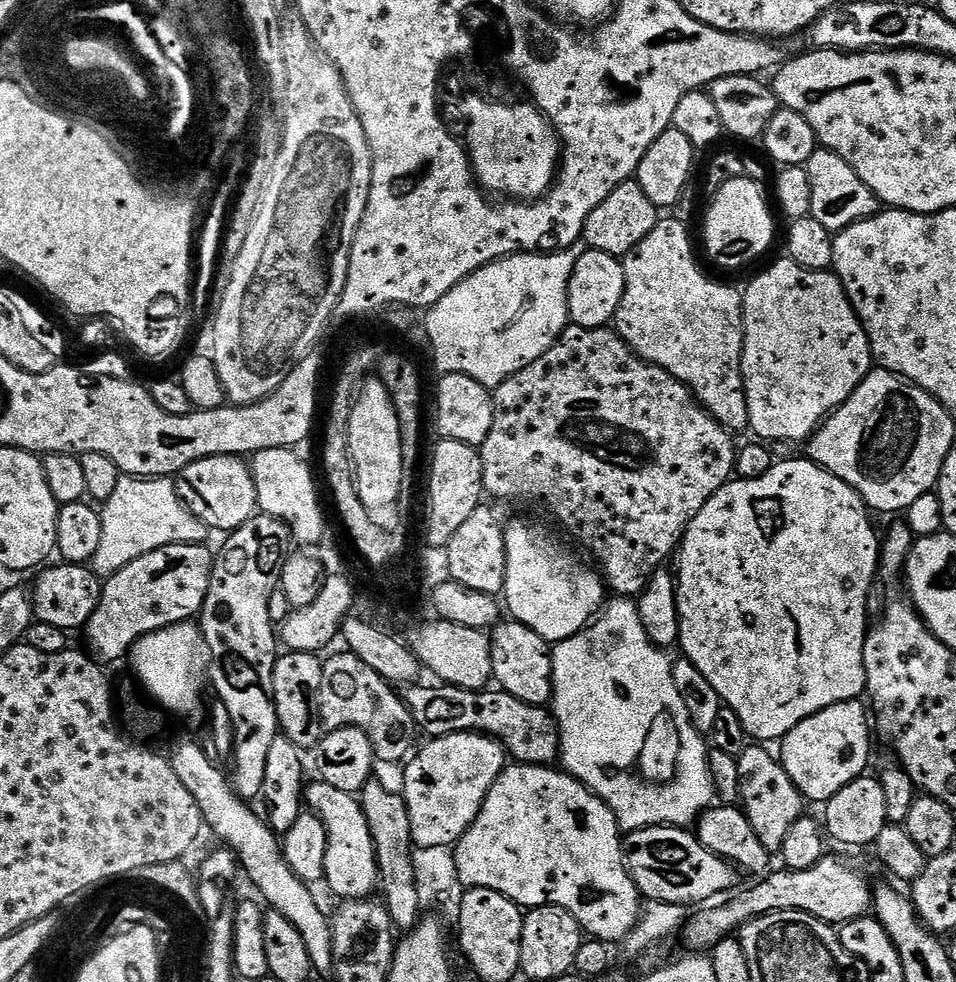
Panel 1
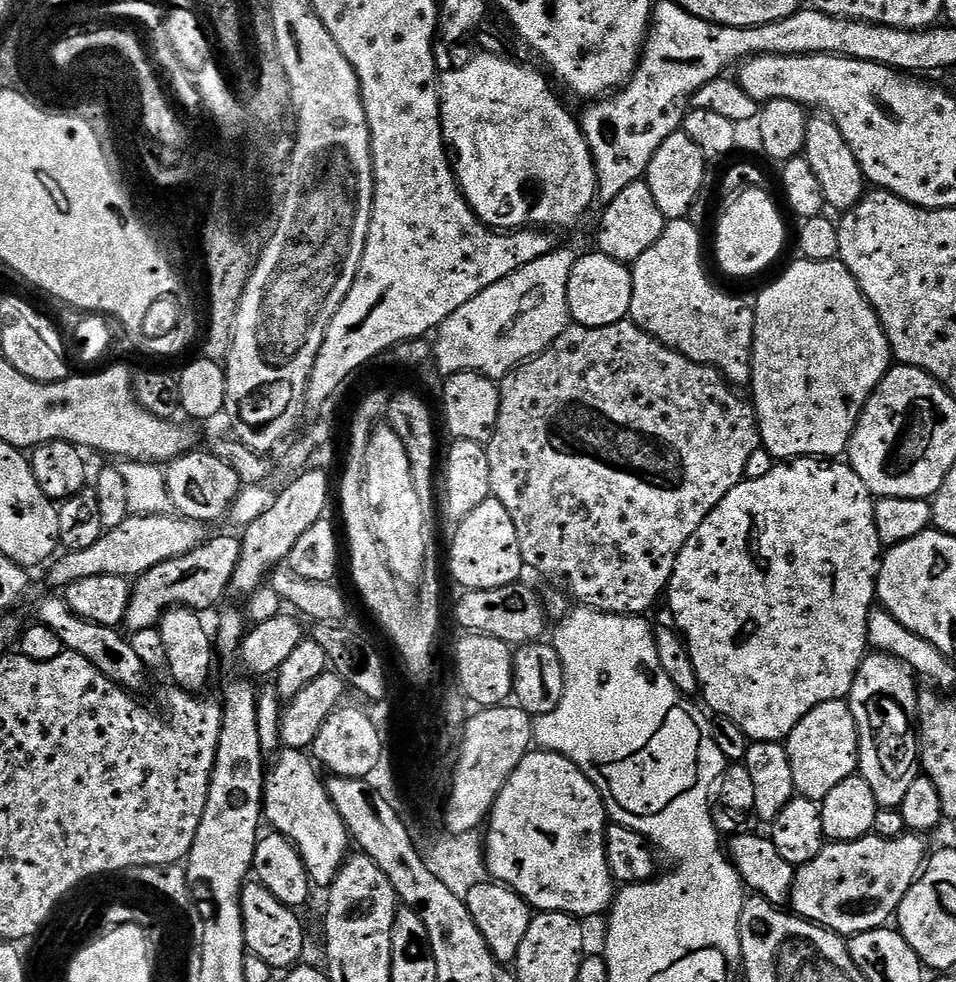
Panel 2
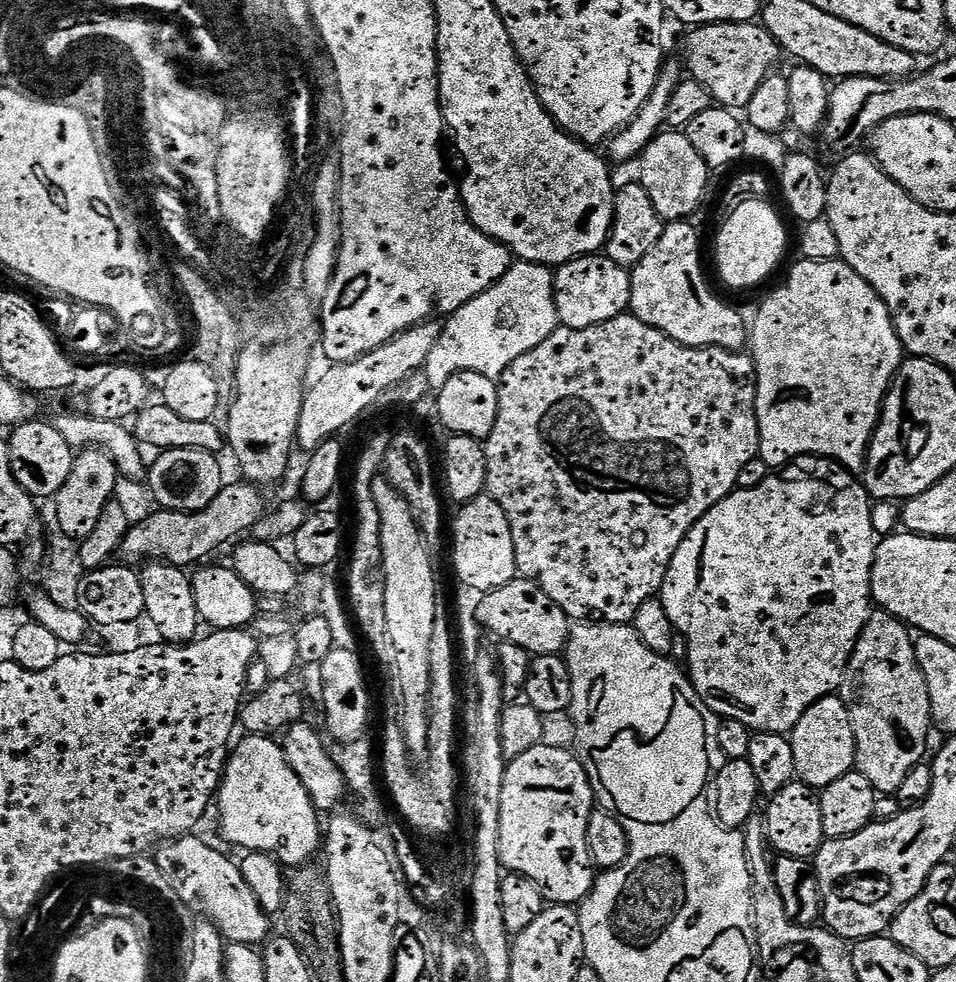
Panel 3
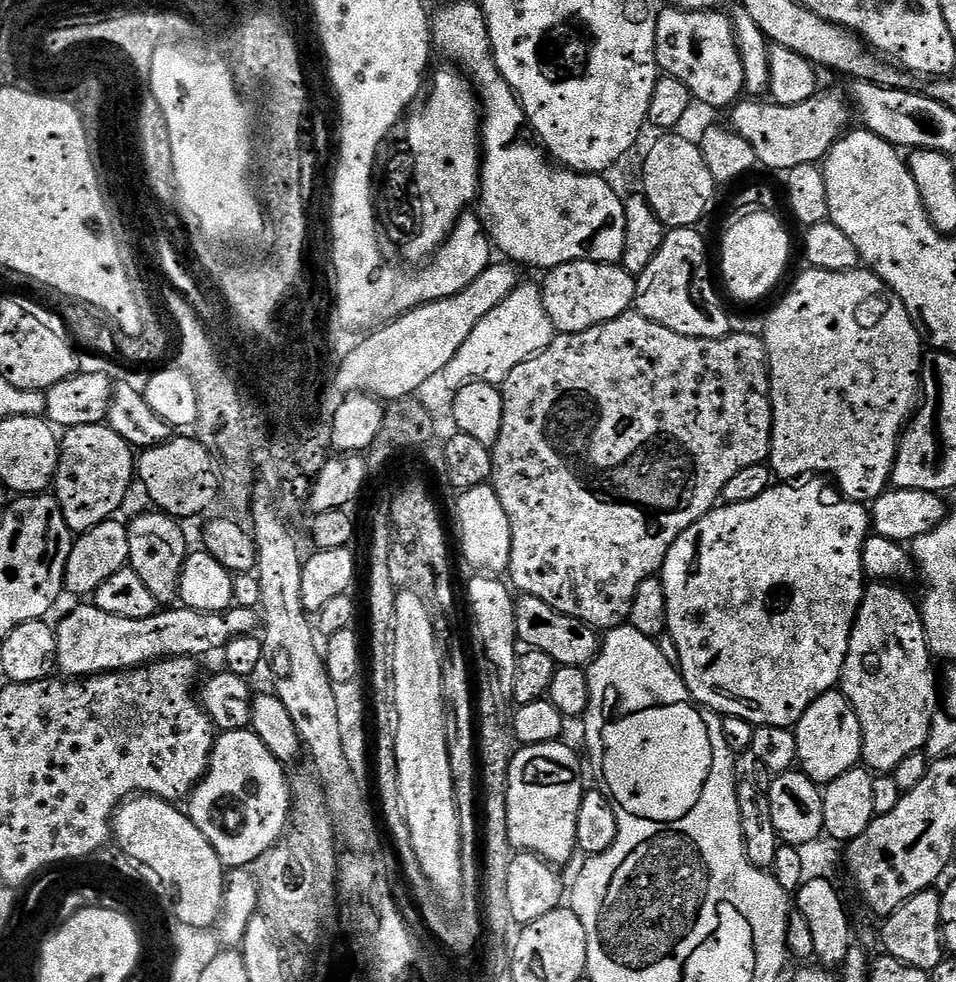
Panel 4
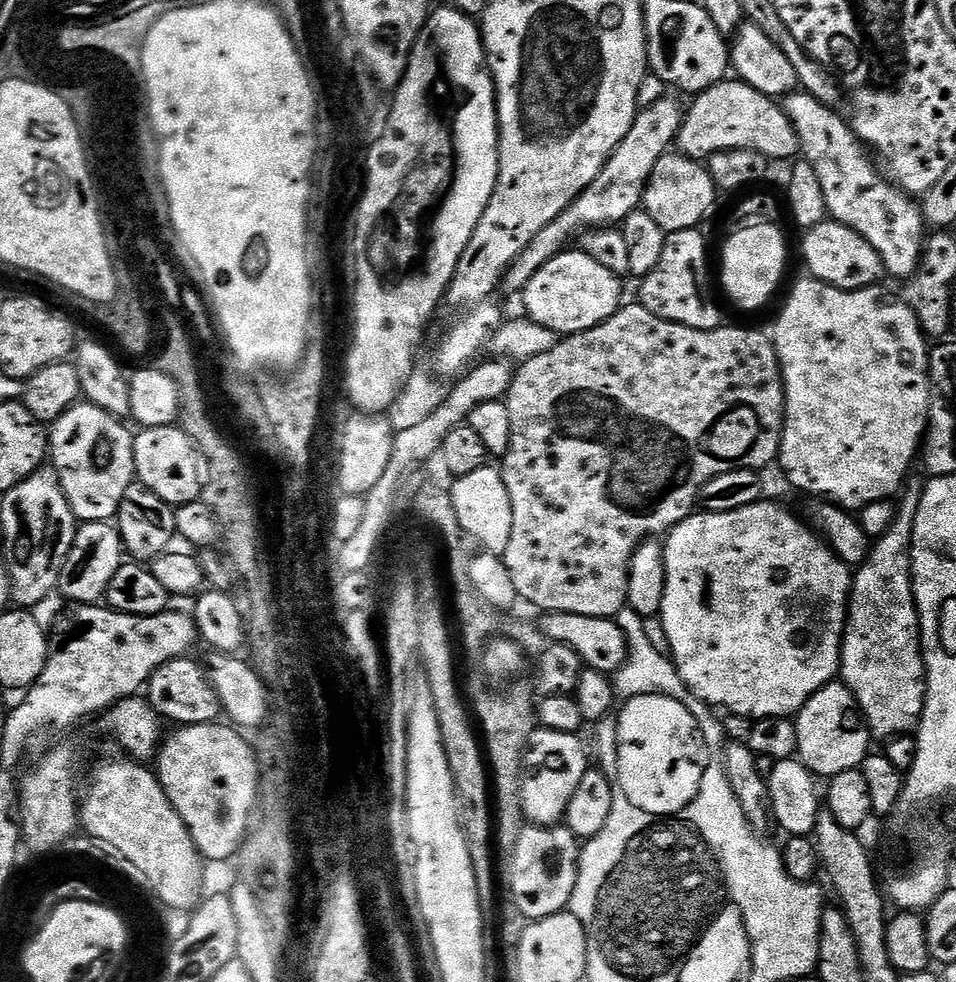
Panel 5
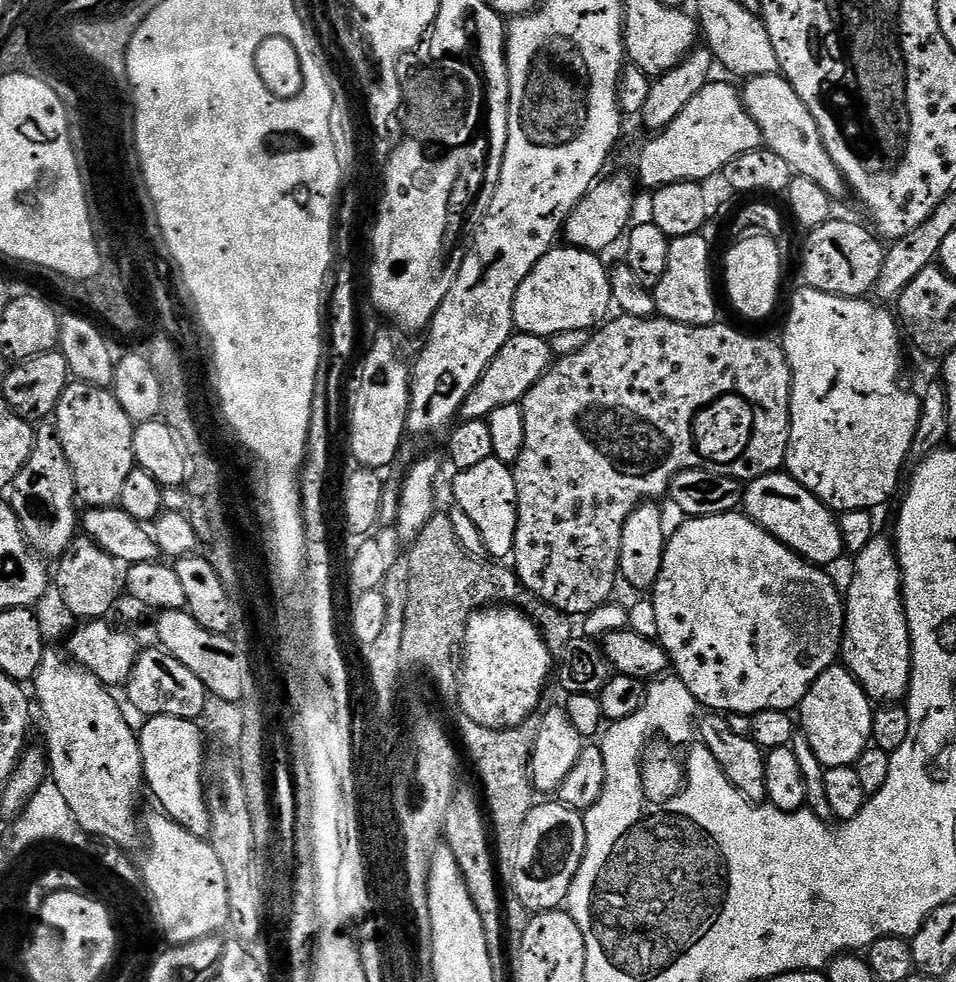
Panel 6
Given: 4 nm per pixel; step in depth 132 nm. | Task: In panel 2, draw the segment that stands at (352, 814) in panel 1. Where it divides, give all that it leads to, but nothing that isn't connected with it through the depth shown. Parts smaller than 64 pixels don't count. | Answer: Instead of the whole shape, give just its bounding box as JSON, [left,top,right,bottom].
[263,748,349,890]

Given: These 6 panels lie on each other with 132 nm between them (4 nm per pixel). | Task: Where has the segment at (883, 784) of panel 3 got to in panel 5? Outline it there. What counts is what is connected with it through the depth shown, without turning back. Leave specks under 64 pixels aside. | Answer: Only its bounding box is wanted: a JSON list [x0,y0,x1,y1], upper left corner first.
[839,480,928,742]

